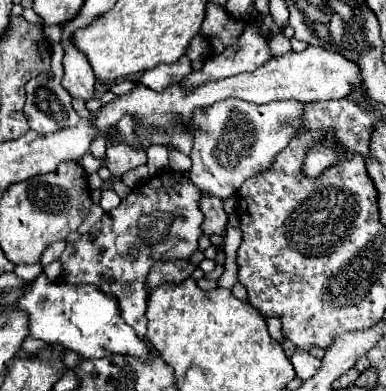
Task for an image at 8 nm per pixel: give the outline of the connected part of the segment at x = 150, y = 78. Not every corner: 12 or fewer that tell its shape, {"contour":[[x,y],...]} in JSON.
{"contour":[[184,55],[172,65],[156,65],[142,75],[142,83],[164,91],[192,71]]}

